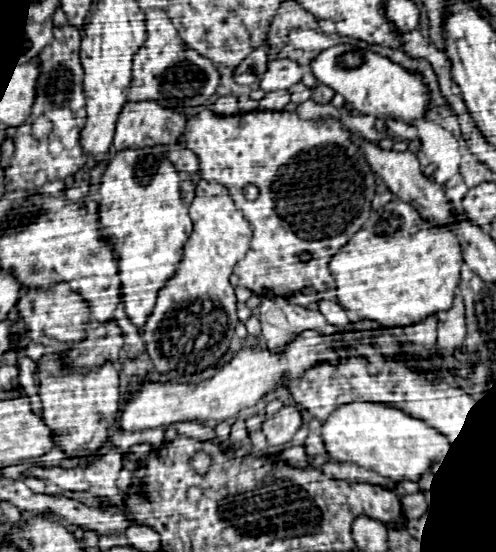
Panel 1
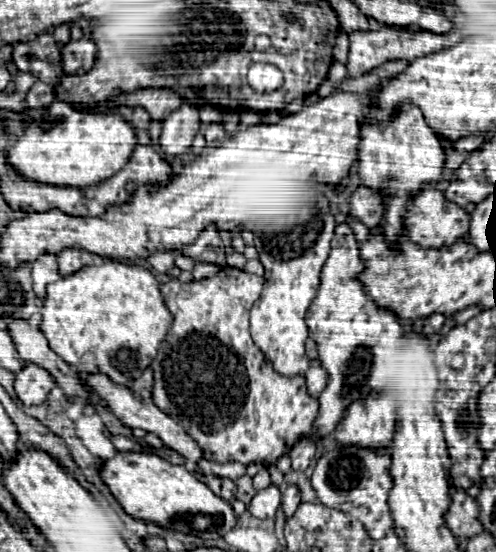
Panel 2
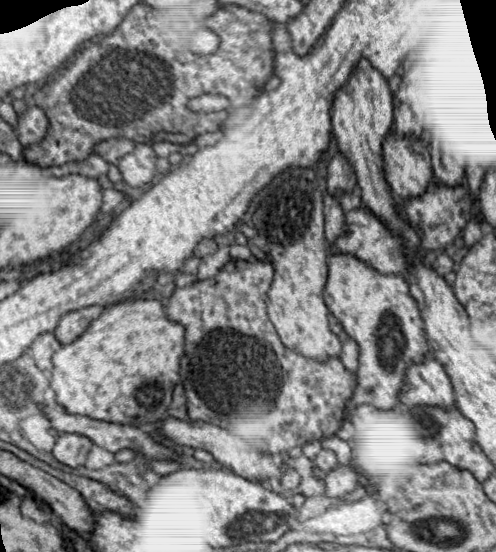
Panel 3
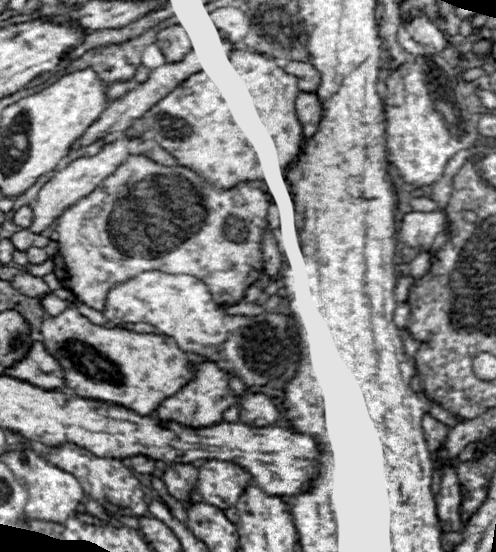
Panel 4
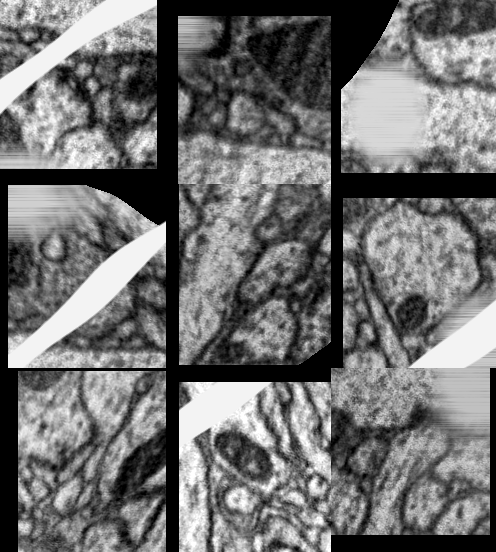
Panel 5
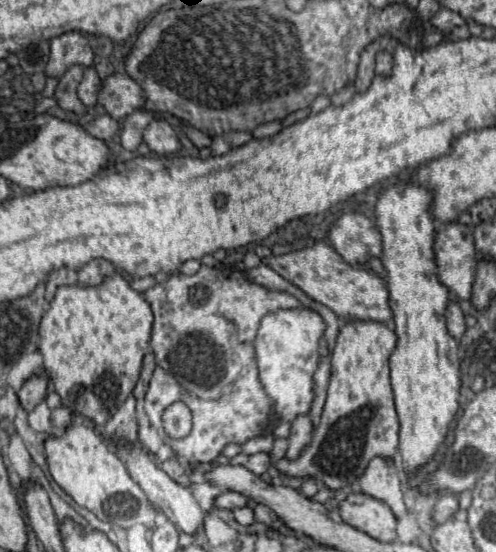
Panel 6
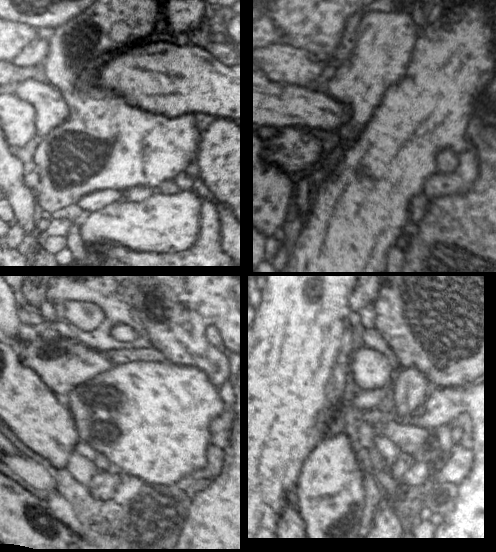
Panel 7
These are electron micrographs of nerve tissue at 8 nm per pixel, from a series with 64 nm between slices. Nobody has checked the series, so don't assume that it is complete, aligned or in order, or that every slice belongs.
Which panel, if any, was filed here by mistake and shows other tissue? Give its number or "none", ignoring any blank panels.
none

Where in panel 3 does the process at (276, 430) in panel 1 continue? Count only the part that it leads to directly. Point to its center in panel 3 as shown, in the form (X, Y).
(138, 168)

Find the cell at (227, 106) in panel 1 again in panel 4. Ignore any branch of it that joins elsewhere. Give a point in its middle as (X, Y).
(52, 306)

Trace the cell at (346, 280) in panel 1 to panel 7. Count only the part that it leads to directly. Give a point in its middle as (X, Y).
(151, 419)

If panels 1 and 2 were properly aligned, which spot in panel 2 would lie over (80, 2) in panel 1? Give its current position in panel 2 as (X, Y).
(463, 511)

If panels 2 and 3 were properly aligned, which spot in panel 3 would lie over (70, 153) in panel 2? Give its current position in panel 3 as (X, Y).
(45, 217)

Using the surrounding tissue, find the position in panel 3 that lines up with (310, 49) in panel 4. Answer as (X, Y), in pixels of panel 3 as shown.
(22, 363)

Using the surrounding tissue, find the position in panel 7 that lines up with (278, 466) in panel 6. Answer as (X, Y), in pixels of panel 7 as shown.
(54, 210)

